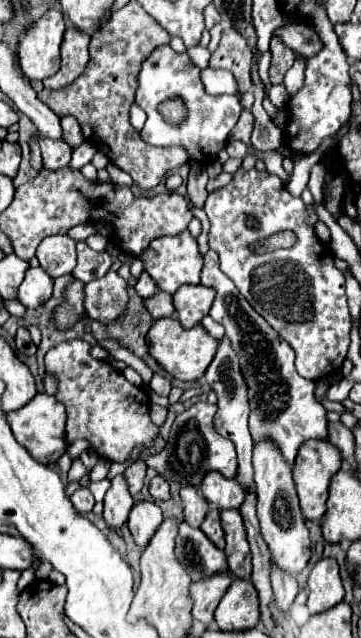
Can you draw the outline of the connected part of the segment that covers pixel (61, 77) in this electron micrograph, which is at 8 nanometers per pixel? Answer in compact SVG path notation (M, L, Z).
M68 28L62 42L62 66L60 70L44 80L44 86L48 90L58 90L68 84L72 84L82 72L88 62L88 42L86 34L82 34L76 28Z

